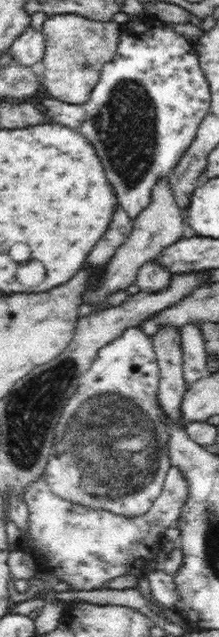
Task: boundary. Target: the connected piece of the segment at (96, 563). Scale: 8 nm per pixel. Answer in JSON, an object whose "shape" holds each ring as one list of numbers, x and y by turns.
{"shape":[[171,466,164,481,164,488,161,494,152,502,151,508,141,516,127,518,115,515,106,510,93,510,85,506,70,503,54,494,44,476,36,479,27,486,24,492,24,501,28,506,28,527,31,538,37,548,43,552,43,568,51,568,51,572,57,574,61,580,69,582,73,590,97,590,107,580,113,580,123,574,133,574,137,577,143,576,143,570,149,560,155,557,157,547,167,530,167,527,177,523,180,511,187,502,189,485,178,466]]}

